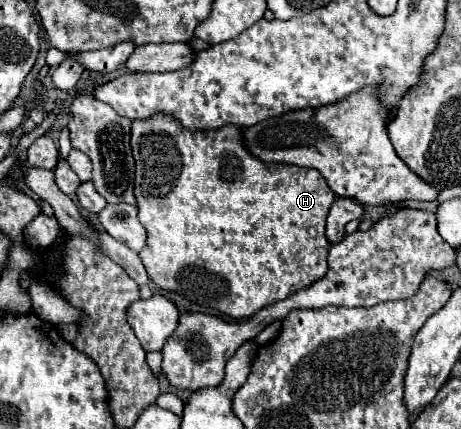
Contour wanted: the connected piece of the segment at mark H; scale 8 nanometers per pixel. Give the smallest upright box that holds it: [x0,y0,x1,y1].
[130,115,334,321]

